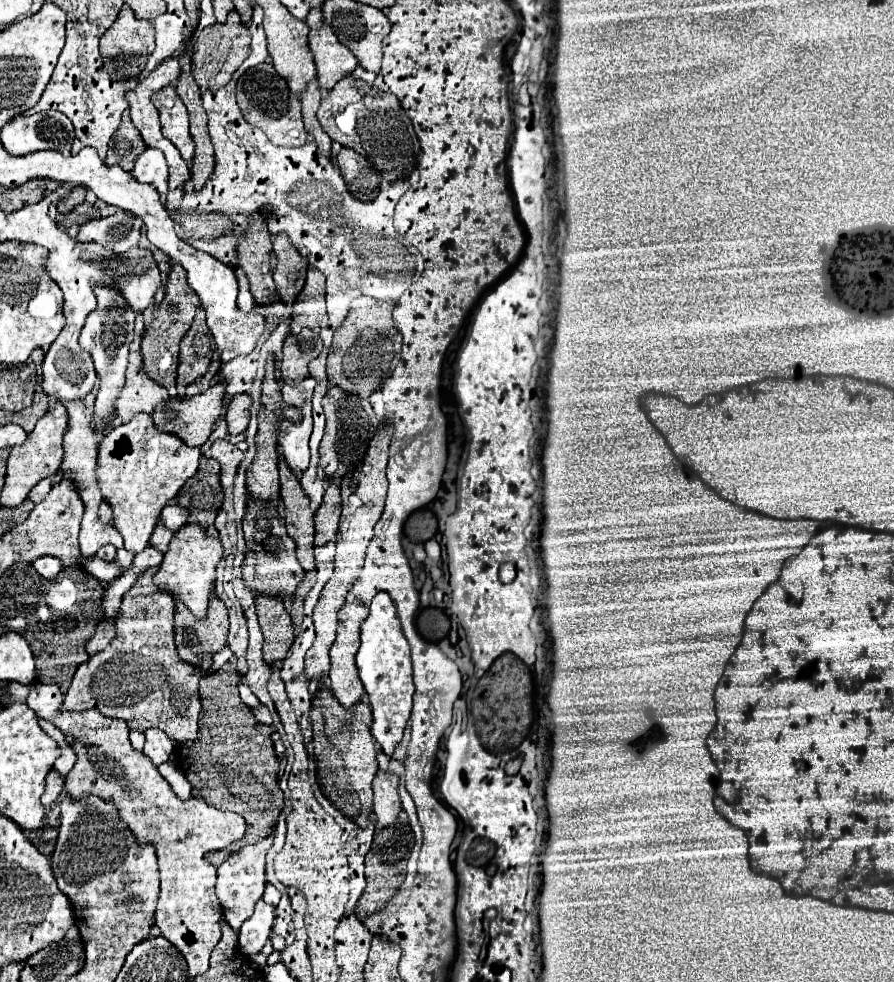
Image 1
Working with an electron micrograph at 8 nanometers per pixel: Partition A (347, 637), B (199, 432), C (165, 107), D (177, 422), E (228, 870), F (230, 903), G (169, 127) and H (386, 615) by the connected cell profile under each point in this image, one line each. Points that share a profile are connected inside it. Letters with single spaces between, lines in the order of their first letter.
A
B D
C G
E F
H

